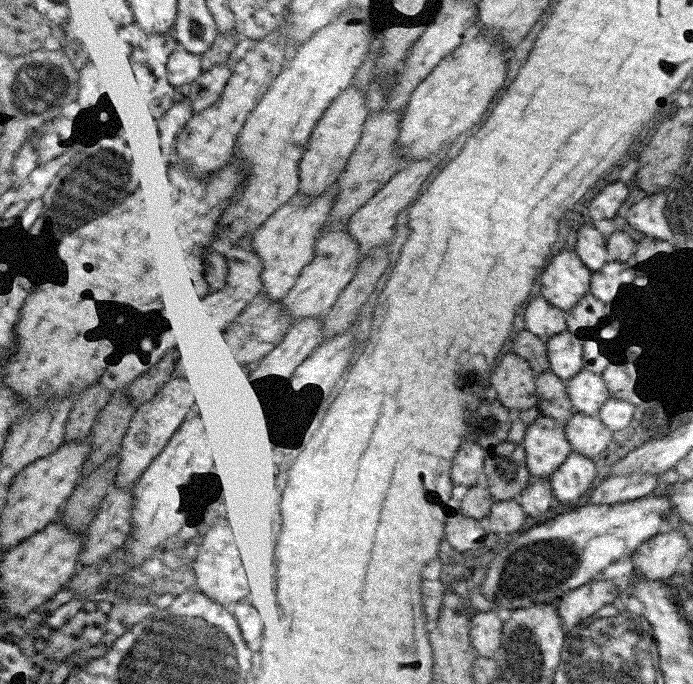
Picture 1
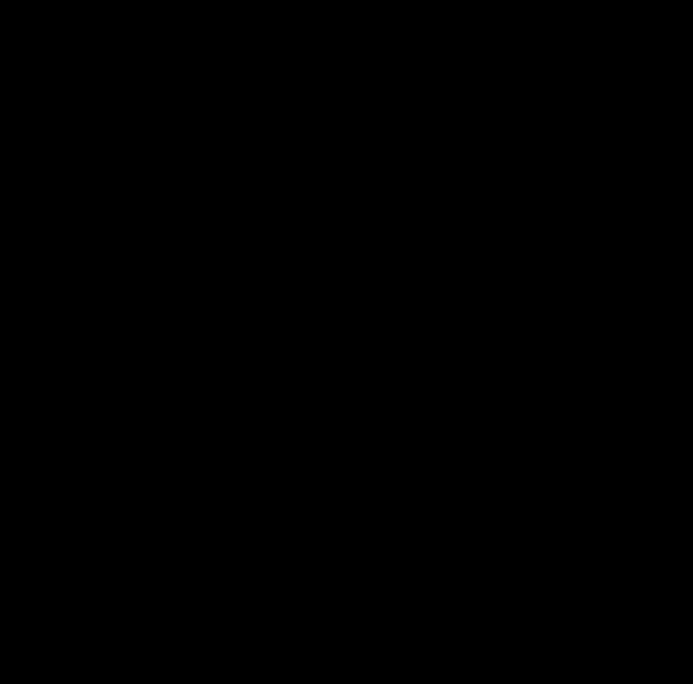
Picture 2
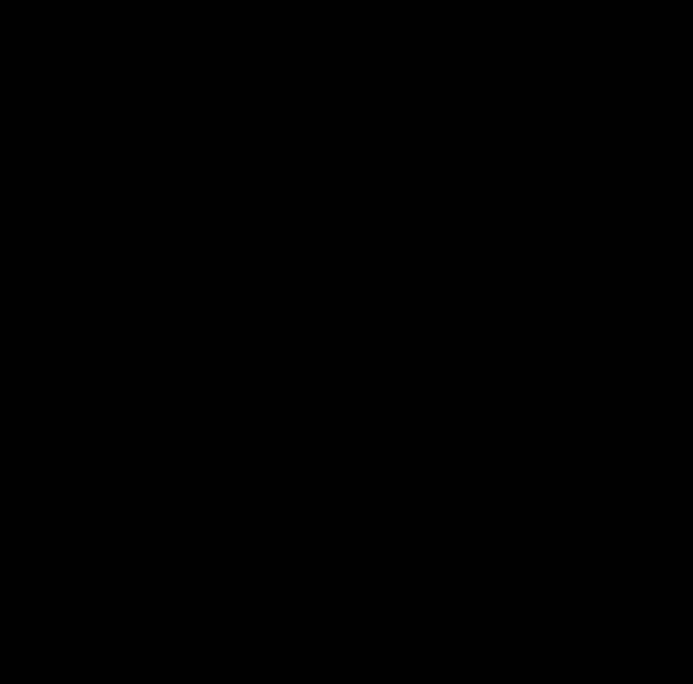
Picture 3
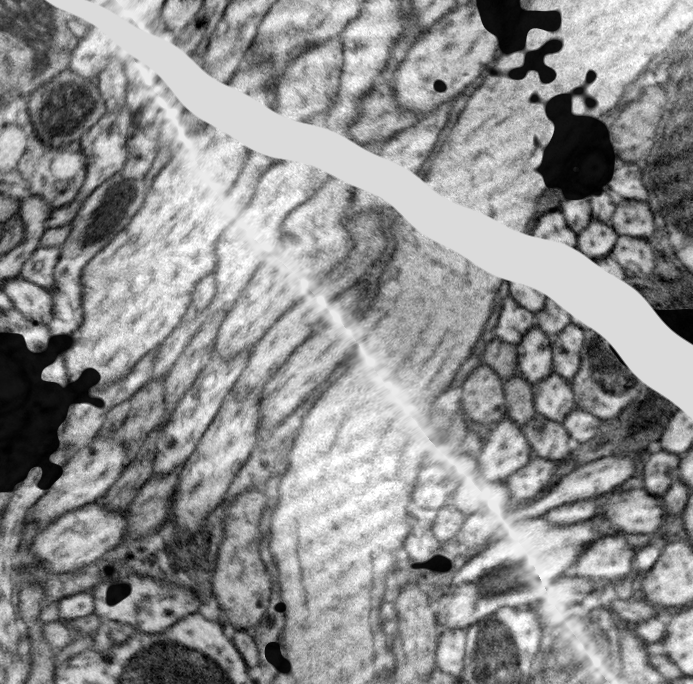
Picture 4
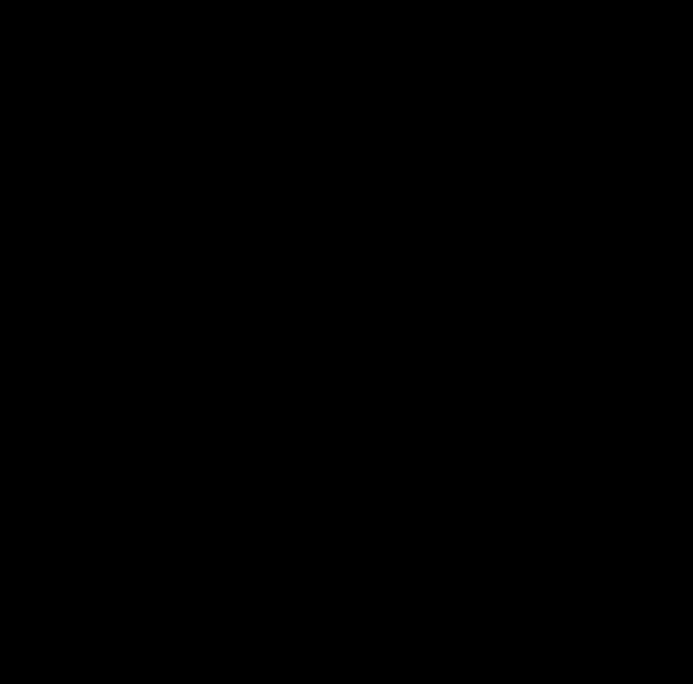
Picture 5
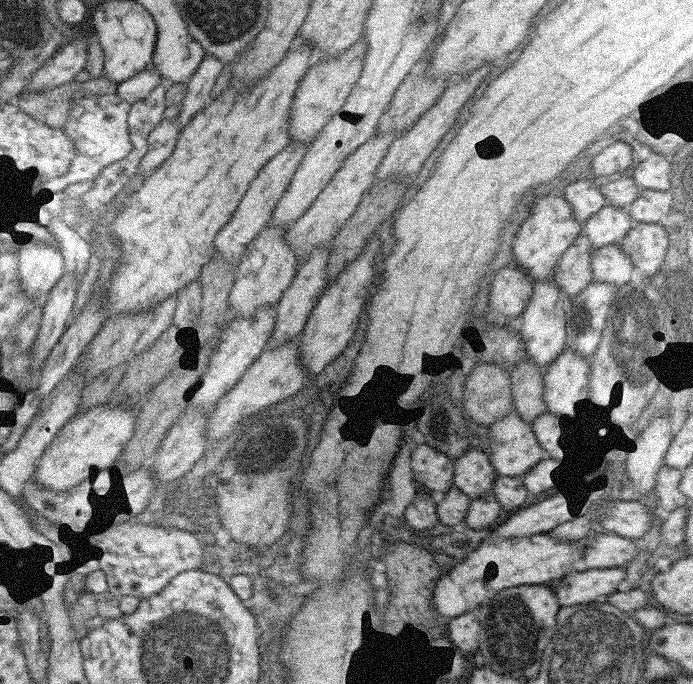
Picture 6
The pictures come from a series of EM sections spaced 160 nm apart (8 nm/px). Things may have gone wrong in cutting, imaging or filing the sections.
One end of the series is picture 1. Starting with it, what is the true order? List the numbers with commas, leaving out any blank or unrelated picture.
1, 4, 6

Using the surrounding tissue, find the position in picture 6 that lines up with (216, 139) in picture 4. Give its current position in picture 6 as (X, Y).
(232, 151)

